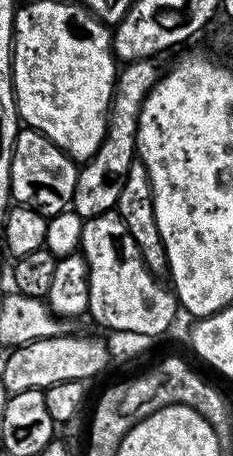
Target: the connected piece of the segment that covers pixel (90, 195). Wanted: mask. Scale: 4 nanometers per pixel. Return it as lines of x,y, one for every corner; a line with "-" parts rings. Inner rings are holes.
150,58
127,63
119,71
116,88
112,91
112,104
108,107
108,127
104,133
102,144
92,158
87,159
79,167
78,184
74,184
74,196
71,209
78,212
82,219
102,216
102,212
116,209
118,196
122,192
122,184
126,180
126,172
132,162
137,161
136,133
140,123
140,109
146,96
155,90
162,77
157,63

